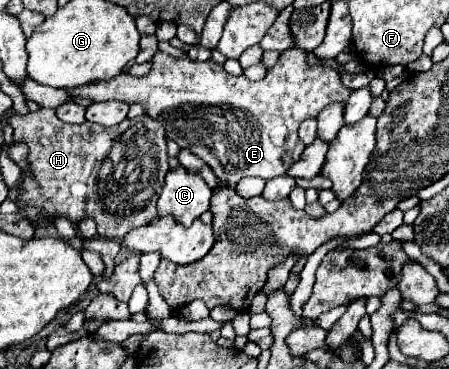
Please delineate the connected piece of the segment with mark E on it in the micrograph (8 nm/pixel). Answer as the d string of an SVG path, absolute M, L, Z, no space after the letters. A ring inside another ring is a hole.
M300 47L284 51L276 65L268 69L268 75L262 81L250 81L244 75L230 75L224 71L222 65L208 61L192 61L188 57L170 57L168 53L156 51L152 57L152 69L144 77L132 77L128 73L120 73L112 81L96 81L78 89L68 89L70 95L86 97L92 101L124 101L124 103L138 103L144 111L160 121L166 129L166 137L176 141L182 149L190 149L196 157L200 157L214 175L228 187L236 187L242 177L260 177L260 179L274 179L288 171L292 163L296 163L304 151L304 143L300 143L298 127L304 119L316 117L328 103L332 101L346 101L350 89L340 83L340 75L326 65L308 65L306 51Z

